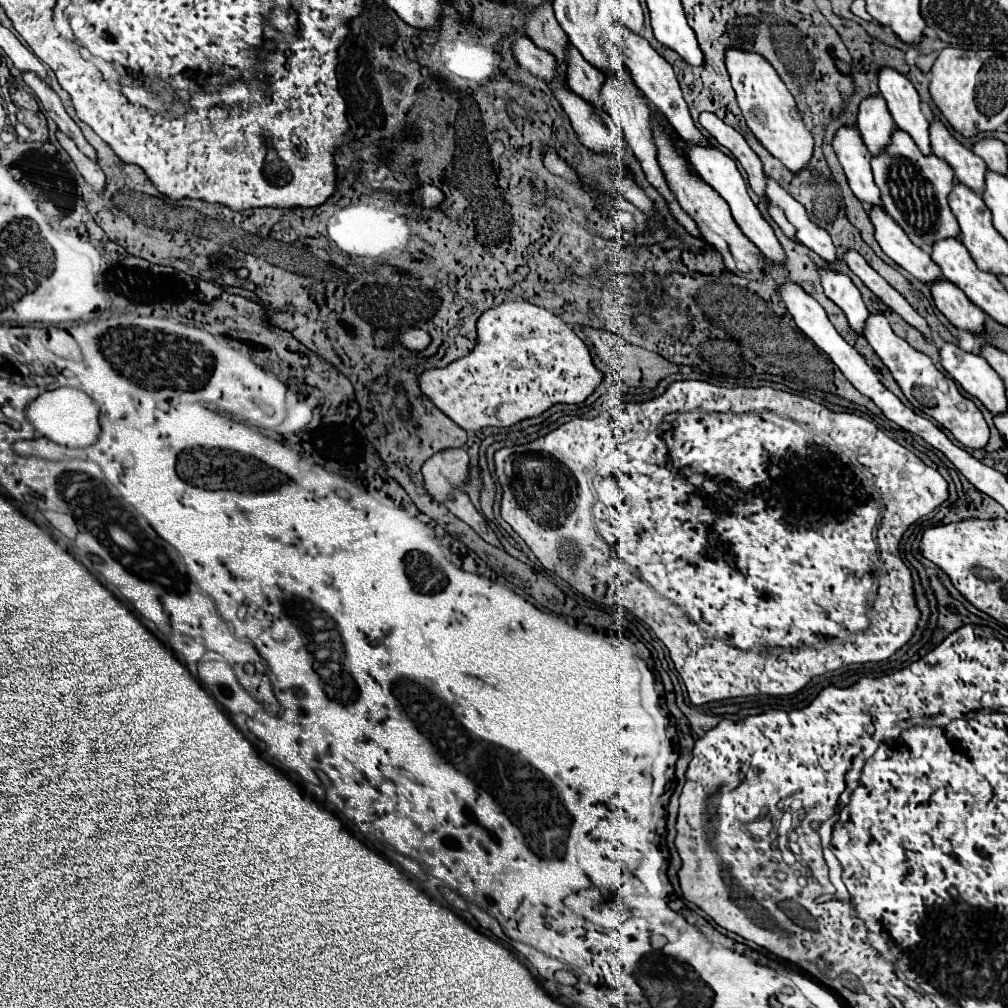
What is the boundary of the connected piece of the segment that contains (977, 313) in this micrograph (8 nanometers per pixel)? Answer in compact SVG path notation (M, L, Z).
M942 279L932 289L932 297L940 313L960 331L968 331L972 335L984 335L984 313L968 301L968 297L954 285Z

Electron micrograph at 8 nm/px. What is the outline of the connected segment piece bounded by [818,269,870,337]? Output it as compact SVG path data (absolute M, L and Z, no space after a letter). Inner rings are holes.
M818 269L818 273L820 273L820 279L822 279L822 287L824 287L826 297L830 301L834 301L844 311L848 325L860 337L864 337L866 319L868 319L870 313L868 313L860 293L858 293L858 289L850 281L850 277L844 275L844 273L828 271L828 269Z

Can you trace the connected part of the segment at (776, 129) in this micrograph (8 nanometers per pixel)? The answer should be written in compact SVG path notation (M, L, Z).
M736 49L726 51L726 67L732 79L732 87L736 91L738 107L746 119L748 129L754 133L758 143L776 159L788 167L794 175L798 175L802 169L808 167L812 153L814 153L814 139L812 133L806 129L802 115L796 107L796 101L790 93L790 109L788 109L788 89L774 71L772 65L768 65L762 55L756 53L744 53Z

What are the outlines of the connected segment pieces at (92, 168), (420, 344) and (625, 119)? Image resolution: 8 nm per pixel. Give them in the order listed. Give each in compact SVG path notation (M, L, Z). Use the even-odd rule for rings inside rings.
M62 131L56 133L56 139L58 139L58 143L68 151L68 155L70 155L72 161L76 163L76 167L78 167L78 171L82 173L82 177L86 179L86 183L92 185L96 191L102 191L104 185L106 185L106 177L104 177L102 169L98 167L98 163L96 163L94 159L86 157L86 155L76 147L76 143L74 143L68 135L64 135Z
M410 329L410 331L402 333L402 335L398 335L396 341L400 345L408 347L410 351L422 351L430 344L431 336L424 330Z
M606 75L606 83L604 83L604 87L602 87L602 99L606 101L606 107L610 107L612 109L612 117L622 125L622 129L624 129L624 133L626 133L626 141L628 141L628 145L630 145L630 149L632 149L632 153L636 155L636 159L640 161L640 165L642 165L642 171L644 171L644 175L646 175L646 179L648 179L648 183L652 185L652 187L656 187L656 191L666 199L666 205L668 205L668 211L670 211L670 215L676 219L676 223L678 225L682 225L692 237L698 237L700 241L704 241L706 243L706 239L702 237L702 233L700 233L700 229L696 227L696 223L694 223L694 219L692 217L688 217L688 213L680 207L680 203L678 203L678 199L676 199L676 195L670 191L670 187L668 187L668 181L664 179L664 175L662 175L662 169L660 169L660 165L658 165L658 159L656 159L656 145L652 143L652 135L650 135L650 107L646 107L646 103L648 101L644 101L642 99L642 93L640 93L640 89L638 87L634 87L634 83L632 83L632 79L630 79L630 75L626 75L624 77L626 79L626 87L624 87L624 83L620 81L620 79L616 79L616 77L608 77Z

